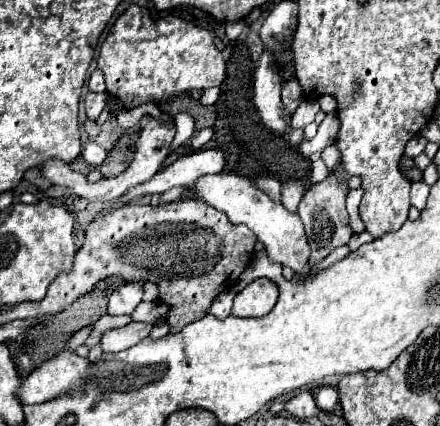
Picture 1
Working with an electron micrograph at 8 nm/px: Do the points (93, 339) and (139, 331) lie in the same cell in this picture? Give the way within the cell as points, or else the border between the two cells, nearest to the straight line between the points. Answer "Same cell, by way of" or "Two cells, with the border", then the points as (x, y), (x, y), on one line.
Two cells, with the border (99, 343), (99, 339), (101, 339), (101, 335), (105, 331), (125, 327), (132, 320)

